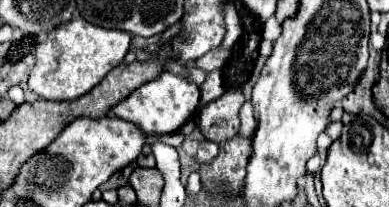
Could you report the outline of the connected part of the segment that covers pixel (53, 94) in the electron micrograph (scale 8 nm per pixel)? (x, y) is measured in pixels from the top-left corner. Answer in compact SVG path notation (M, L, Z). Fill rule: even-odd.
M72 19L60 27L56 27L54 31L48 33L46 41L42 41L36 47L36 65L28 77L28 87L38 93L44 99L50 101L70 101L76 97L86 95L92 87L96 87L110 69L114 69L116 65L122 63L124 55L130 49L130 39L132 35L128 35L126 31L116 31L116 29L104 29L104 27L96 27L92 23L88 23L86 19Z

